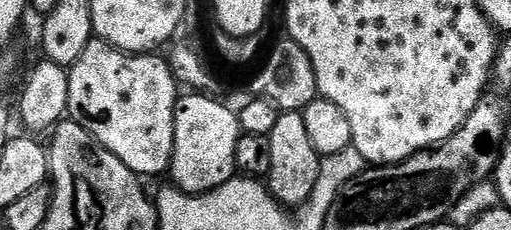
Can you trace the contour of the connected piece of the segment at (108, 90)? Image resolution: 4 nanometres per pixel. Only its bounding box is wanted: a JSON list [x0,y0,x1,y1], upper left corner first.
[66,38,180,177]

